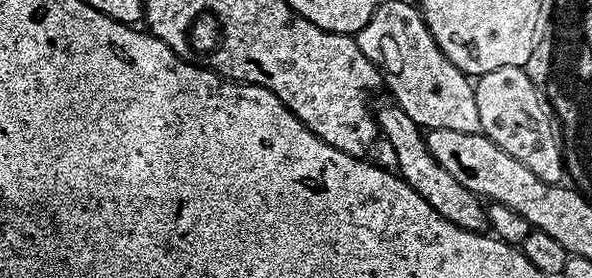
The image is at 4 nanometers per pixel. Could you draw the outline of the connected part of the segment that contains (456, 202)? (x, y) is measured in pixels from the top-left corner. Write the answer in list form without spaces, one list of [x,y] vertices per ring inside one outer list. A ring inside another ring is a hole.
[[[384,97],[374,104],[373,114],[376,128],[380,131],[382,138],[384,135],[395,153],[397,159],[395,167],[400,178],[424,197],[425,201],[429,201],[429,205],[433,205],[433,209],[437,209],[437,213],[441,213],[445,221],[453,221],[453,225],[466,231],[486,232],[489,224],[484,200],[473,194],[471,190],[465,189],[459,181],[454,180],[445,169],[442,169],[441,165],[437,165],[436,159],[427,149],[426,138],[421,128],[399,107],[398,103]]]

